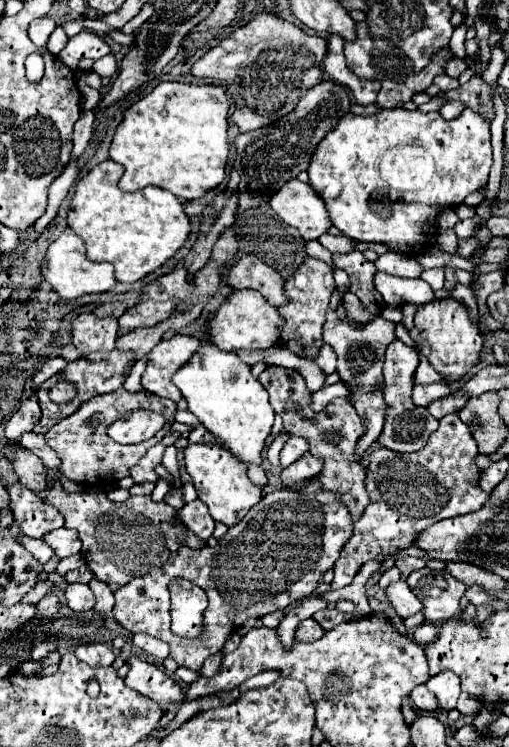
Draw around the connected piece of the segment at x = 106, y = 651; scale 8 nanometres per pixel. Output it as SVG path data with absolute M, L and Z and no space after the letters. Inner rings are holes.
M93 643L93 645L81 645L75 649L75 657L83 663L87 663L89 667L109 667L115 659L113 651L101 643Z

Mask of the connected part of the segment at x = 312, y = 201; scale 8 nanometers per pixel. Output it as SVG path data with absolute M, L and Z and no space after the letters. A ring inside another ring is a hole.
M291 179L281 189L277 189L267 201L269 201L271 209L287 225L299 229L299 233L305 241L319 239L331 227L323 199L319 199L319 195L315 195L315 191L309 183Z

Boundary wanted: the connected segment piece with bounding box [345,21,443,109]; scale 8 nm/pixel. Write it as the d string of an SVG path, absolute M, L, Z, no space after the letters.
M357 23L357 39L355 41L345 41L345 57L347 57L347 65L349 69L363 79L379 79L381 81L381 91L377 97L377 105L383 109L395 109L395 107L403 107L403 103L411 101L411 97L419 91L425 91L433 79L437 75L443 73L443 61L433 59L429 65L429 73L413 73L411 61L397 49L393 47L389 41L385 43L375 43L375 39L369 33L367 23Z

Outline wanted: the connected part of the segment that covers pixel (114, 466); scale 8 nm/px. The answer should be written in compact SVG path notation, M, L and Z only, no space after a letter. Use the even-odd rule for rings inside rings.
M121 387L119 391L107 393L107 395L99 395L95 399L89 399L87 403L83 403L73 415L61 419L57 425L53 425L47 433L47 445L57 453L57 457L61 459L61 473L85 487L105 487L105 485L113 485L117 481L121 481L123 477L129 477L129 471L133 465L139 463L139 459L145 455L145 451L149 447L153 447L155 443L159 443L163 439L163 435L171 429L173 421L175 421L175 411L177 411L177 403L171 399L163 399L157 397L149 391L139 391L139 393L129 393L125 387ZM137 409L149 409L149 411L157 411L165 417L165 427L151 437L149 441L143 441L139 449L127 449L127 445L115 443L109 435L107 429L111 427L111 423L115 423L119 417L137 411Z

